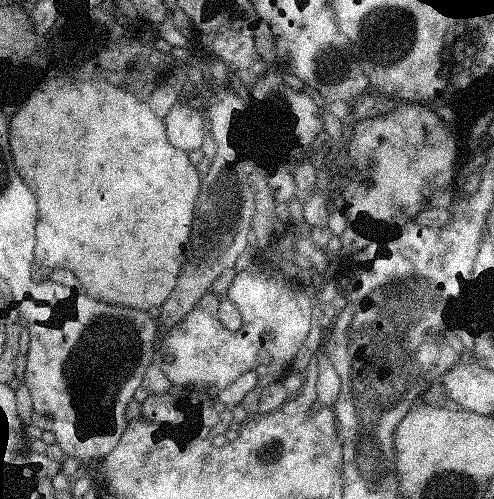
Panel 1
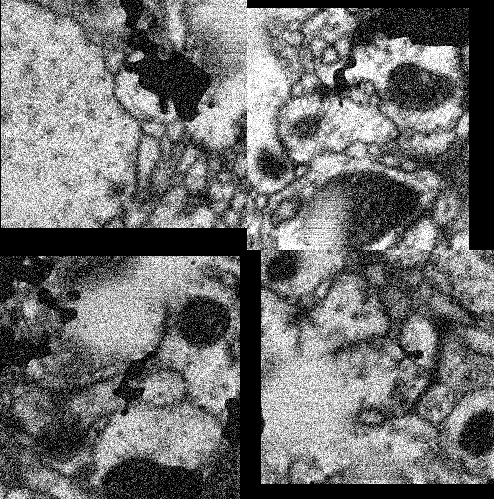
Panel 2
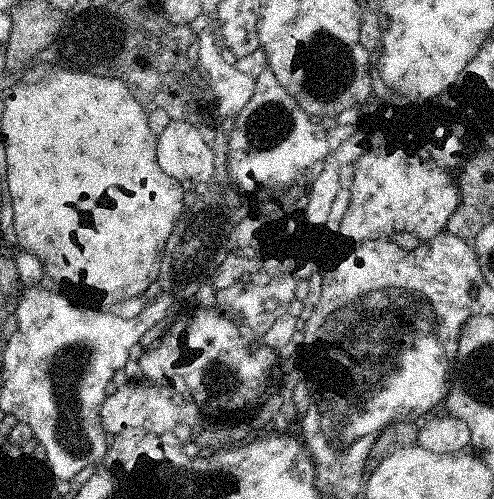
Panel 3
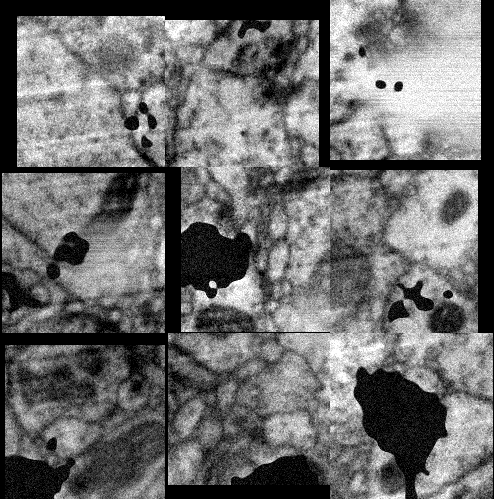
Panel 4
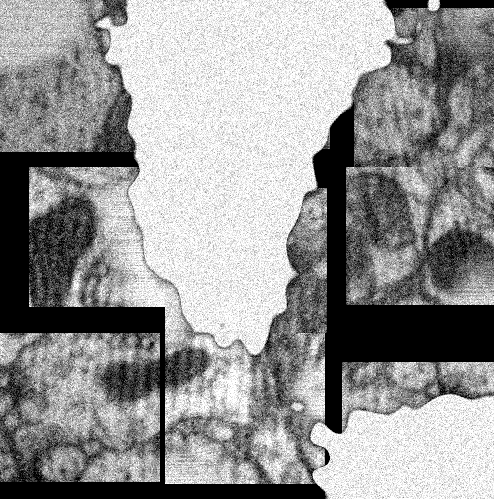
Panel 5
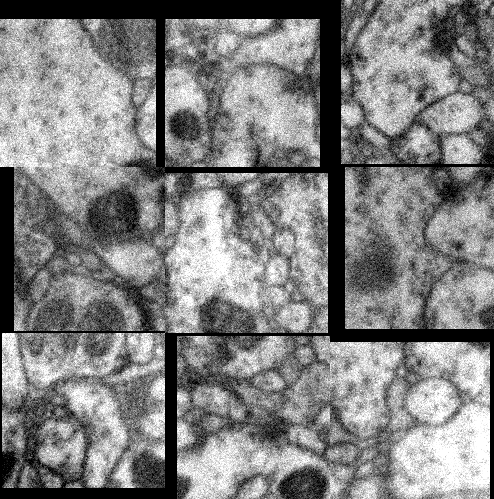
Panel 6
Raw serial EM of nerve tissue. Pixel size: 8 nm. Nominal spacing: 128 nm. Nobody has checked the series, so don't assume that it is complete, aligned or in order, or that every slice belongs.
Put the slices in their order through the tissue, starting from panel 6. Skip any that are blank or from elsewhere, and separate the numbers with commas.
6, 4, 2, 3, 5, 1

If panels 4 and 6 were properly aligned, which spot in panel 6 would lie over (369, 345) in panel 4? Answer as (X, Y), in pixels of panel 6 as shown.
(382, 354)

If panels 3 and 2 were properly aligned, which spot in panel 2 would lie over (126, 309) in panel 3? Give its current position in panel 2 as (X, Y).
(311, 25)

